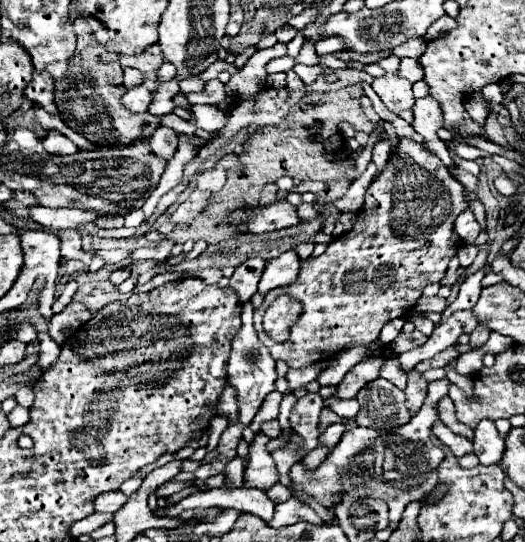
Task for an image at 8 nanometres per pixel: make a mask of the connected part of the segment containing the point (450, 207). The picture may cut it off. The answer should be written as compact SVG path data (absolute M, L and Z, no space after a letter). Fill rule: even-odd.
M400 139L398 153L386 163L384 171L368 187L354 229L332 239L320 257L302 259L298 277L290 285L282 285L282 289L268 293L264 303L254 309L254 329L258 331L260 341L270 349L276 361L282 359L292 369L324 361L344 347L376 341L384 323L404 317L408 311L412 311L422 295L422 289L430 283L440 283L440 279L446 275L450 259L462 245L462 239L454 231L454 221L466 209L470 209L470 201L464 193L464 187L450 175L446 165L420 143L414 143L412 139ZM282 293L298 297L304 305L304 313L294 325L290 339L286 343L276 343L262 331L262 315L266 305L270 305L274 297Z

